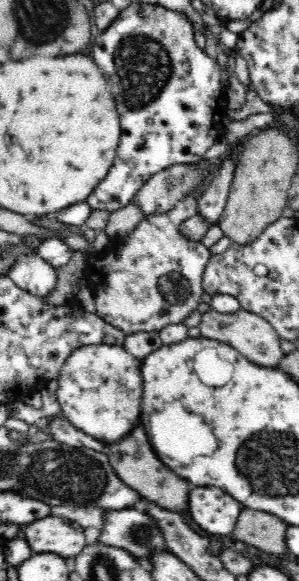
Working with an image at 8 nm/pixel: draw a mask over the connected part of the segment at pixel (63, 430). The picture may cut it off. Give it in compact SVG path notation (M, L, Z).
M63 416L50 423L49 429L59 443L75 448L89 448L97 452L106 452L107 443L87 435L84 431L72 426Z

